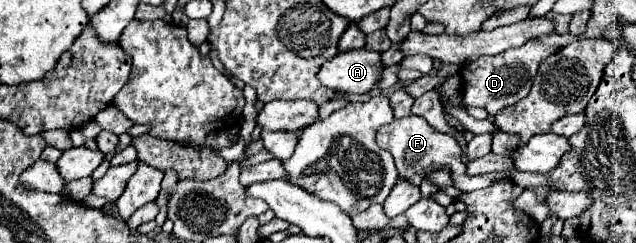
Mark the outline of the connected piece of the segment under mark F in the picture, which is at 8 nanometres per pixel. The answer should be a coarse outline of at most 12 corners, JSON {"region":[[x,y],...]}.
{"region":[[420,116],[398,118],[376,132],[398,174],[410,178],[448,164],[462,188],[462,150]]}

